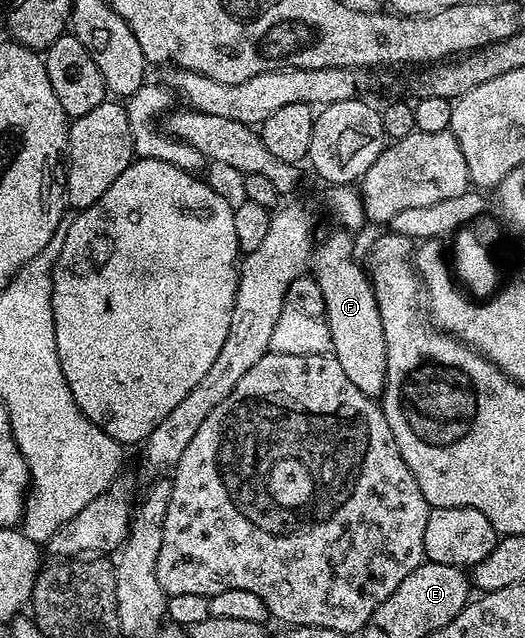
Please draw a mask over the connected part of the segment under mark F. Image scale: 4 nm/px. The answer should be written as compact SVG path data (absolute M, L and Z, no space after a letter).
M336 230L316 245L311 261L311 276L317 279L321 300L325 303L323 319L329 326L333 350L331 355L347 373L355 390L377 398L385 391L387 346L381 315L377 309L377 293L366 269L353 253L353 240L348 231Z

